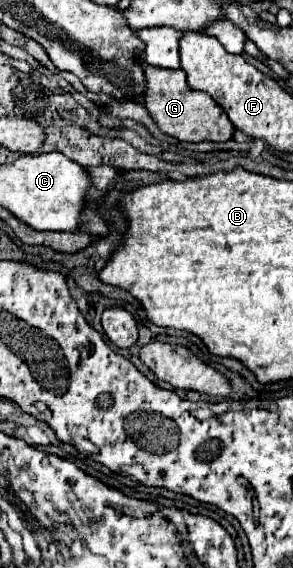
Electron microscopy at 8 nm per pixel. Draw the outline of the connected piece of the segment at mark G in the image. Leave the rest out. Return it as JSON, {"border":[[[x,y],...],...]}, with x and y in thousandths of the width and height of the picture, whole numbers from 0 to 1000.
{"border":[[[464,102],[457,109],[491,120],[491,134],[498,134],[498,155],[485,173],[491,190],[505,194],[505,201],[519,204],[519,211],[560,236],[594,239],[608,246],[635,246],[635,250],[696,250],[696,246],[765,250],[792,243],[799,225],[771,197],[710,165],[655,162],[635,148],[635,134],[621,120],[608,123],[532,120],[532,116],[505,116],[478,102]]]}

